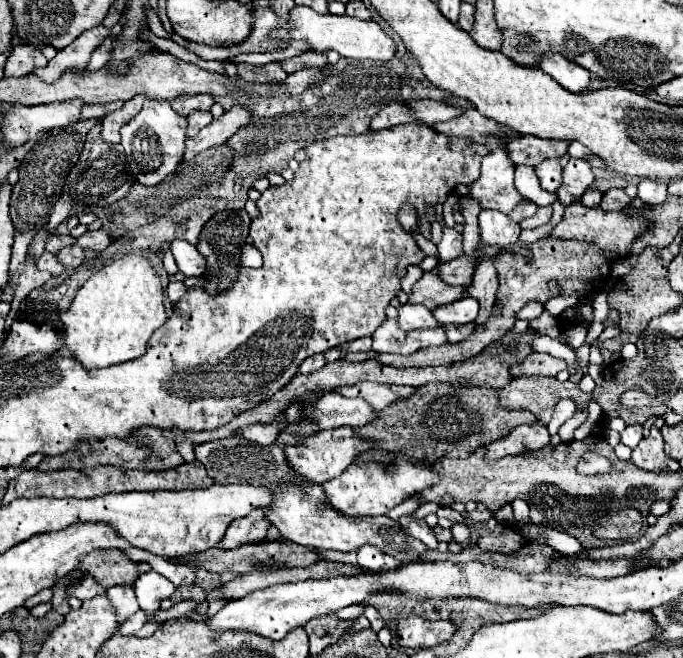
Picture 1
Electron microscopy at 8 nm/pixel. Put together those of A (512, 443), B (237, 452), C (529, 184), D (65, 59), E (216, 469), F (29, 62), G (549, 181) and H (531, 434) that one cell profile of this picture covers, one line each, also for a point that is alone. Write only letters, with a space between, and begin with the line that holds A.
A H
B E
C
D
F
G

